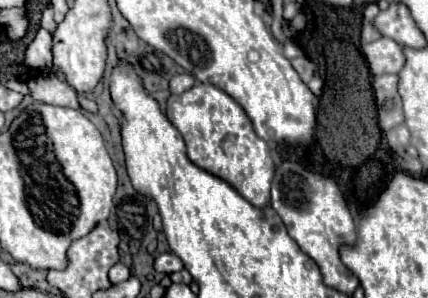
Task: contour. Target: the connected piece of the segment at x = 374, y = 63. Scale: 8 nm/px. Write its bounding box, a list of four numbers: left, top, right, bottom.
[362,38,404,74]

